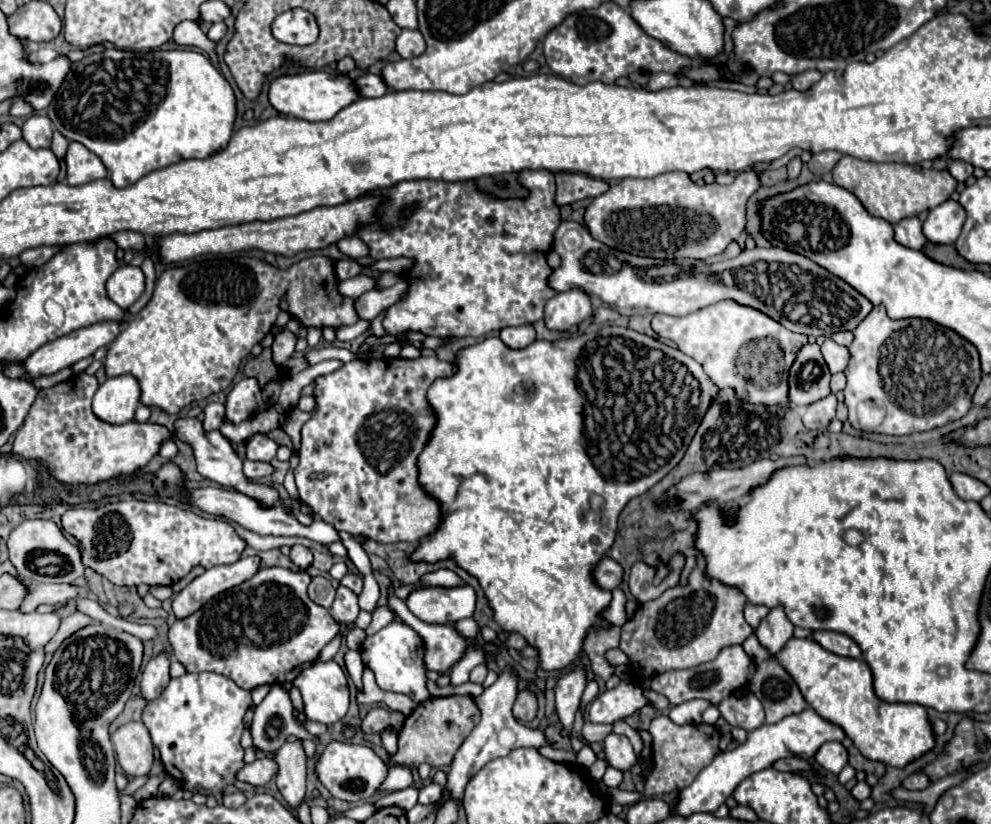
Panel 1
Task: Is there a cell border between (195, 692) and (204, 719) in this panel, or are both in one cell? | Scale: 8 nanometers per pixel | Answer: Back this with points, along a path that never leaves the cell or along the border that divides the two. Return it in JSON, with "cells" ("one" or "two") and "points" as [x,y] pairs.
{"cells":"one","points":[[195,707]]}

